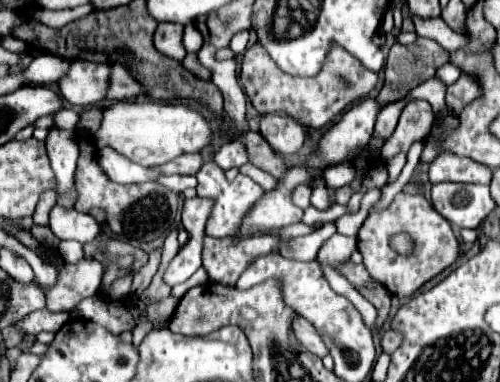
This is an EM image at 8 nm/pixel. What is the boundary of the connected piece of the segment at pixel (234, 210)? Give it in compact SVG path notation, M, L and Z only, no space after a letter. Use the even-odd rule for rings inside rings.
M205 162L203 168L197 174L197 180L199 180L197 196L215 198L215 208L213 208L213 214L207 220L207 228L205 228L206 234L214 238L223 238L236 234L237 226L241 224L241 218L247 212L247 208L251 208L259 200L259 196L263 196L263 188L257 182L253 182L249 176L237 174L237 178L233 182L229 182L225 178L225 172L215 162Z

